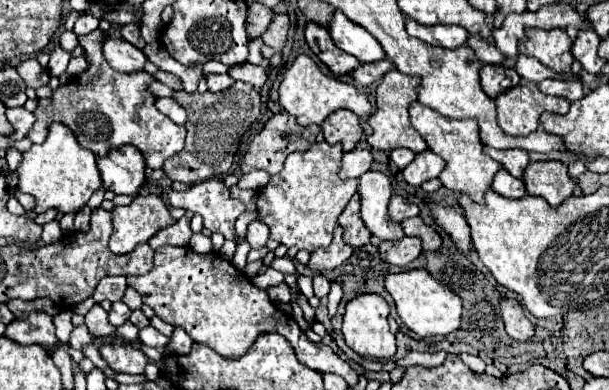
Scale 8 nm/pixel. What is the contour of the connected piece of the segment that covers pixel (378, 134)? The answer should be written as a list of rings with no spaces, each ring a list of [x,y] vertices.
[[[392,69],[392,71],[388,71],[386,73],[386,77],[384,77],[384,81],[378,85],[378,89],[376,89],[376,105],[380,107],[380,111],[382,111],[382,107],[384,107],[384,125],[370,125],[372,127],[372,135],[370,135],[370,139],[368,139],[368,143],[370,143],[370,147],[374,147],[374,149],[384,149],[384,151],[392,151],[392,149],[396,149],[396,147],[408,147],[408,149],[412,149],[414,153],[420,153],[420,151],[424,151],[424,149],[428,149],[426,147],[426,141],[420,137],[420,133],[412,127],[412,123],[410,123],[410,105],[418,99],[418,83],[420,83],[420,79],[418,77],[410,77],[410,75],[404,75],[404,73],[400,73],[398,69]]]

